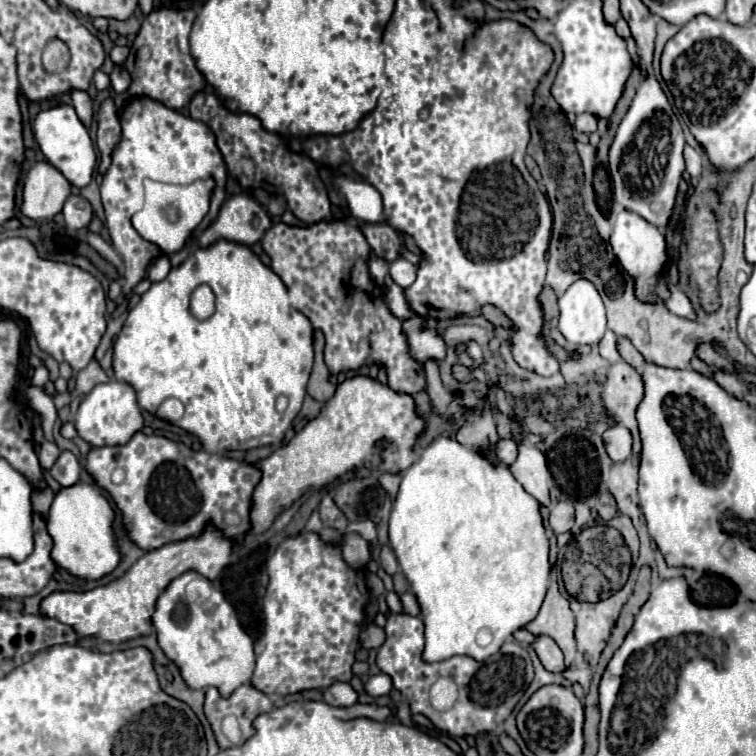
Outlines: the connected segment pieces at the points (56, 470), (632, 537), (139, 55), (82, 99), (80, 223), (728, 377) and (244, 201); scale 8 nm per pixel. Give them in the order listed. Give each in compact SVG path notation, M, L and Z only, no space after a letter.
M61 452L61 456L57 458L57 462L53 464L53 468L49 470L51 476L63 486L75 486L79 482L79 472L81 472L81 466L79 466L79 460L73 452Z
M617 514L617 516L611 518L607 524L609 524L609 526L615 526L615 528L623 534L623 538L625 538L631 554L637 558L637 554L639 554L639 538L637 538L637 530L635 530L631 518L625 516L625 514Z
M157 8L151 10L137 32L137 38L131 46L131 56L123 64L131 74L129 92L137 96L149 96L167 108L179 110L189 104L195 92L203 88L203 76L199 74L195 60L189 52L189 32L195 20L193 8L175 10L175 8Z
M71 90L71 104L79 116L79 120L85 126L91 126L91 118L93 118L93 104L91 98L85 90Z
M71 194L65 202L63 218L65 218L67 228L71 228L71 230L87 228L87 224L91 222L91 204L83 196Z
M713 370L713 372L715 372L715 382L725 392L729 392L731 396L735 396L737 400L743 400L743 386L741 386L741 382L733 374L727 374L727 372L721 372L721 370Z
M237 194L221 206L217 220L199 236L197 246L207 248L217 240L253 246L269 226L267 212L249 194Z

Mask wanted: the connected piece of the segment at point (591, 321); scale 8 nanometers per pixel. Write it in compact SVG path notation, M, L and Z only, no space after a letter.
M577 280L559 298L559 332L571 344L595 346L605 334L605 306L589 280Z

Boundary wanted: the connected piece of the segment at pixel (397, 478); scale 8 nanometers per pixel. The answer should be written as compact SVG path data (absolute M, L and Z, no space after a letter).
M383 472L381 476L379 476L379 482L381 482L381 486L395 498L395 492L397 492L397 488L399 488L399 482L401 482L401 472Z

